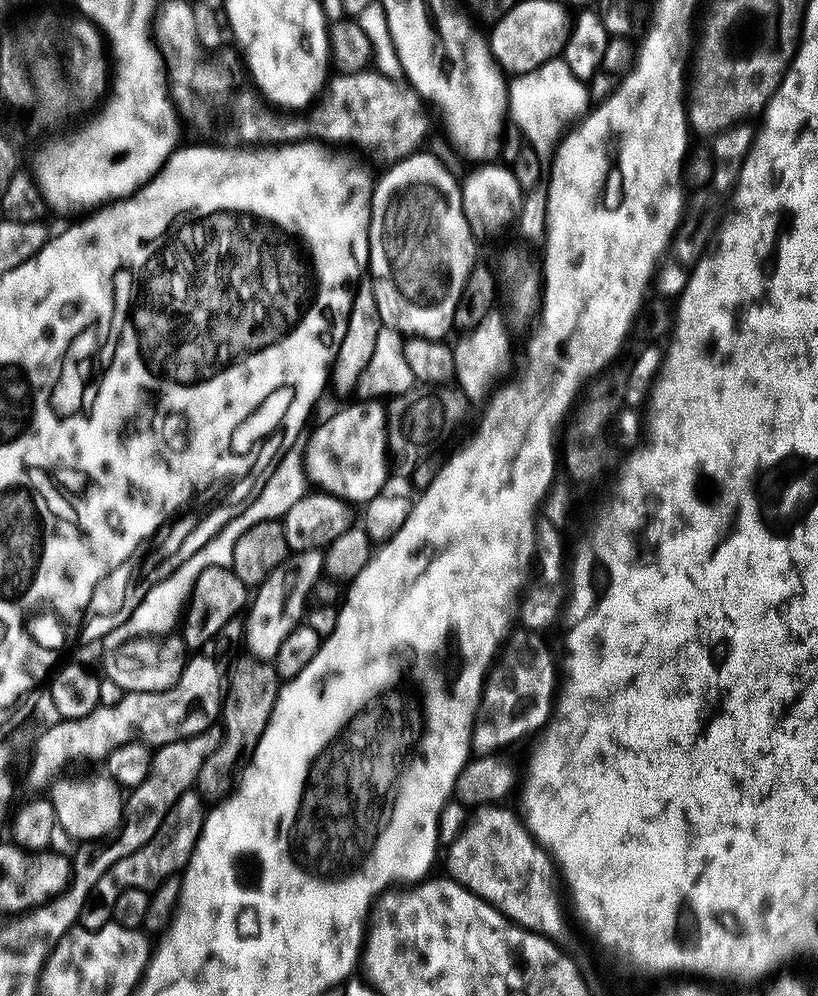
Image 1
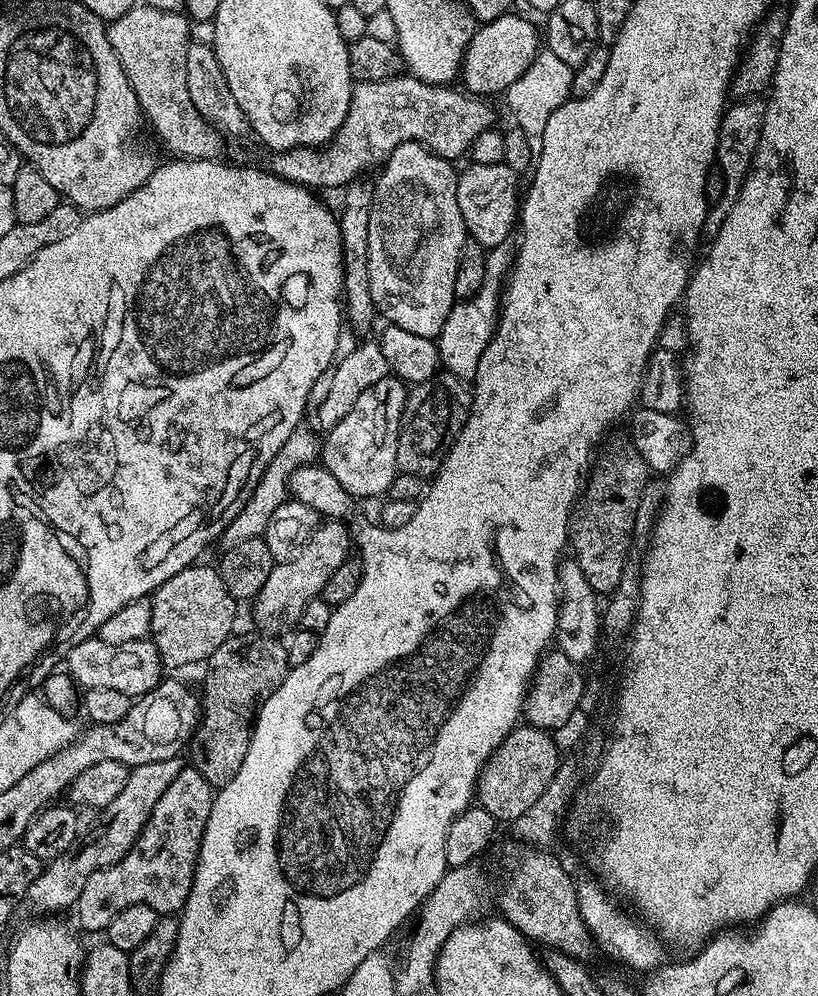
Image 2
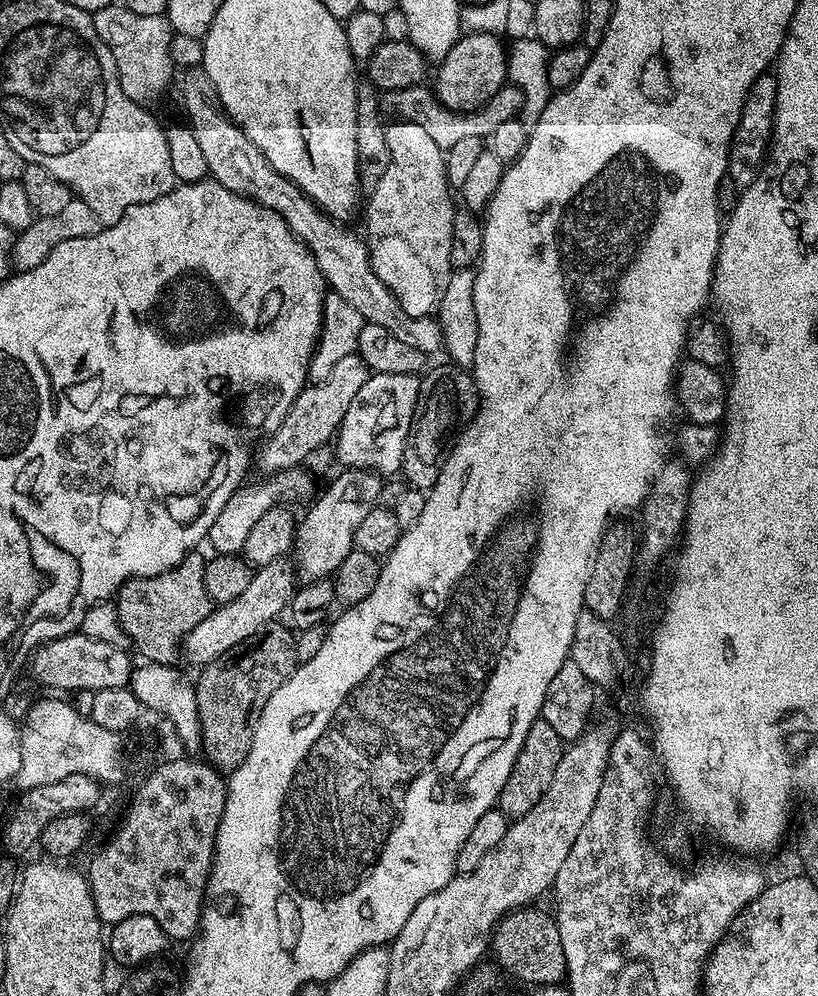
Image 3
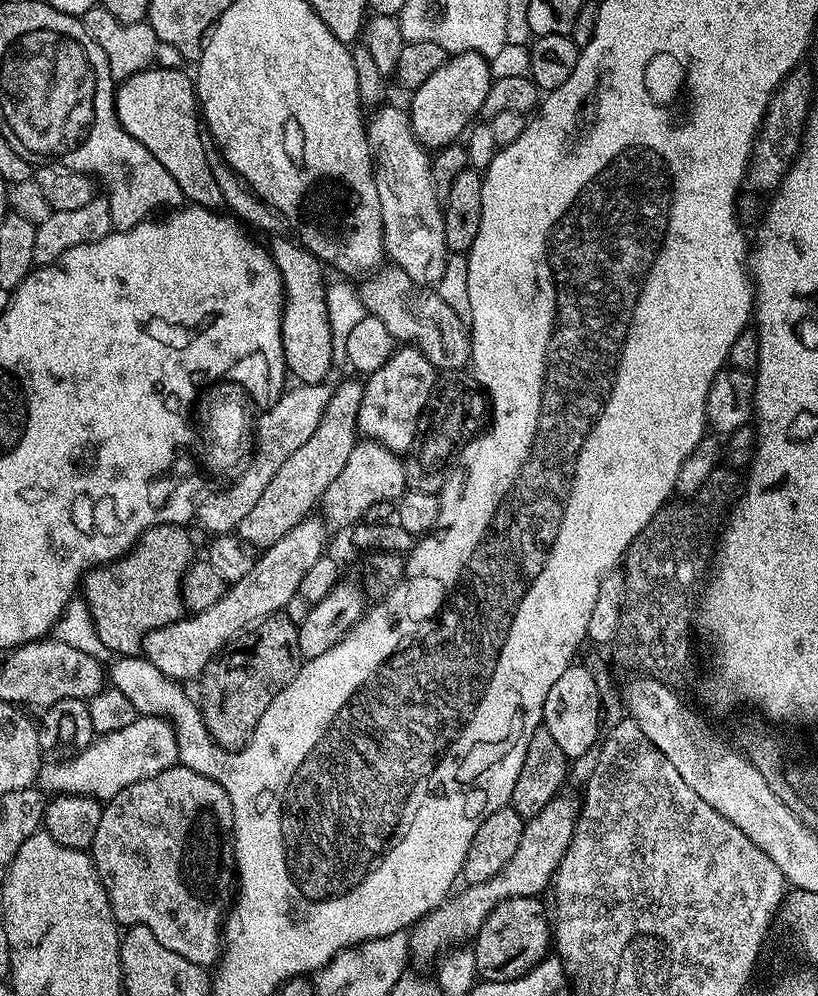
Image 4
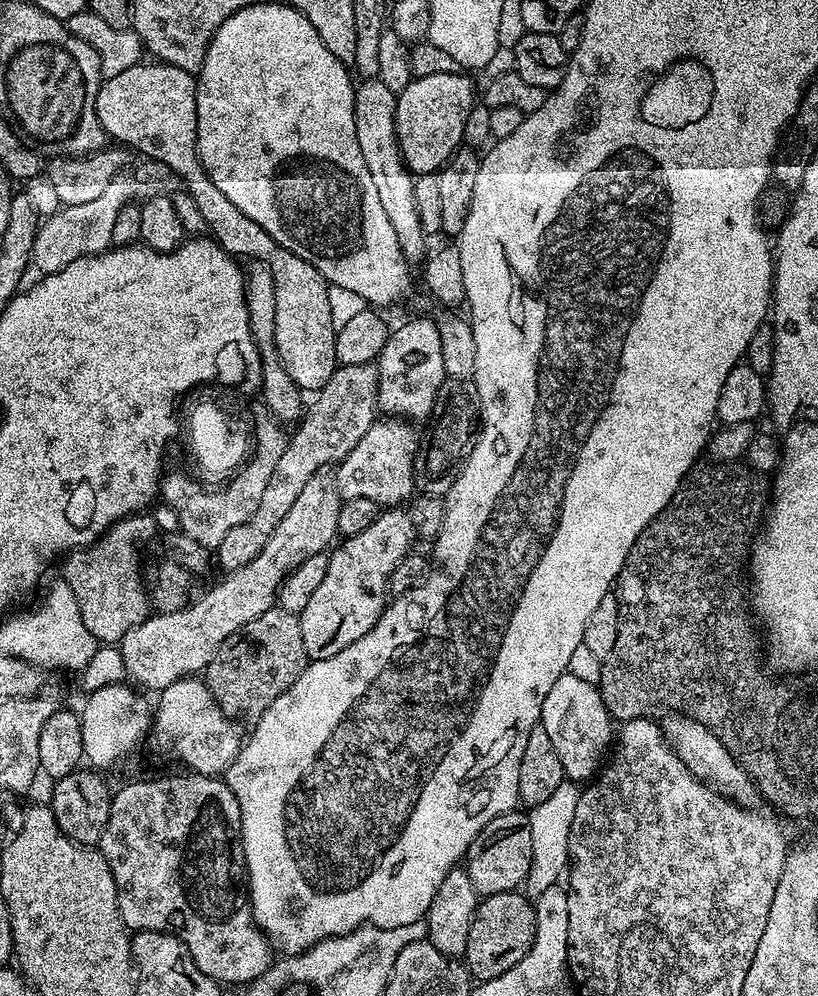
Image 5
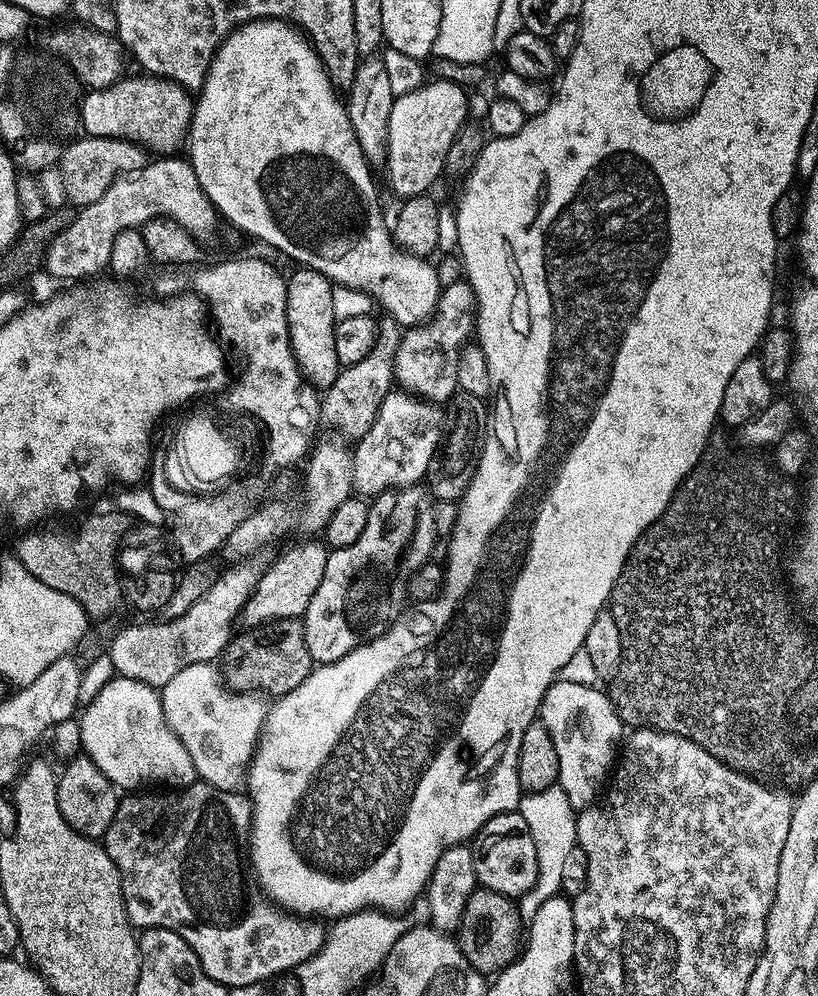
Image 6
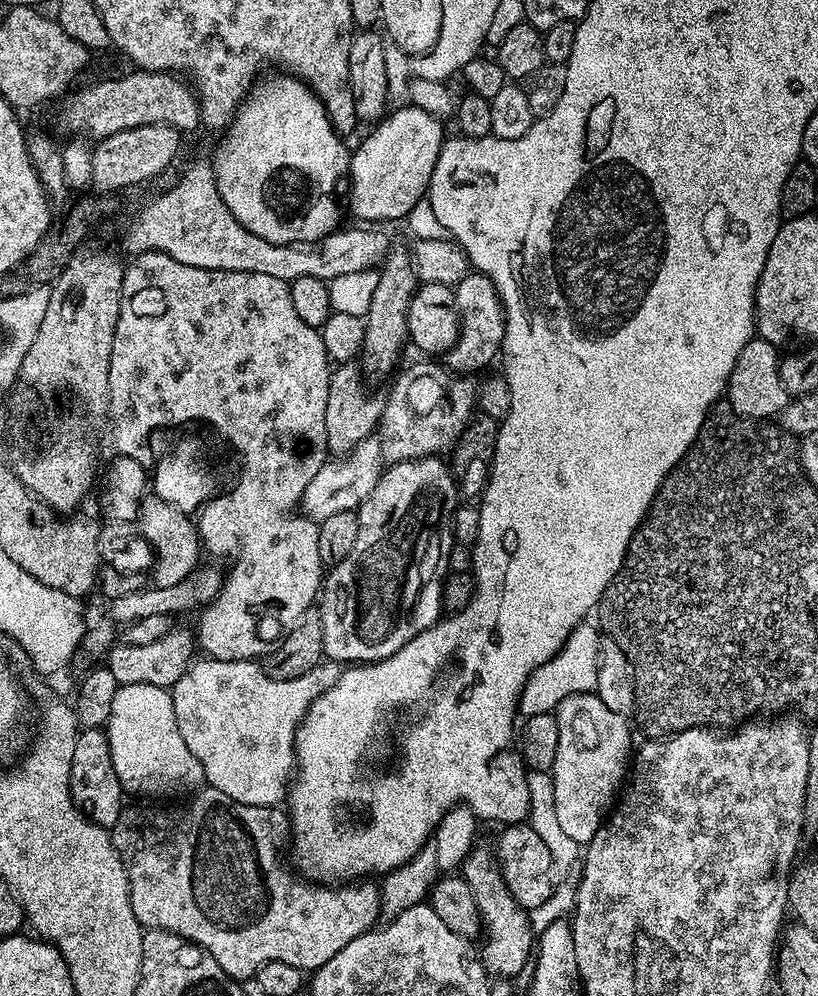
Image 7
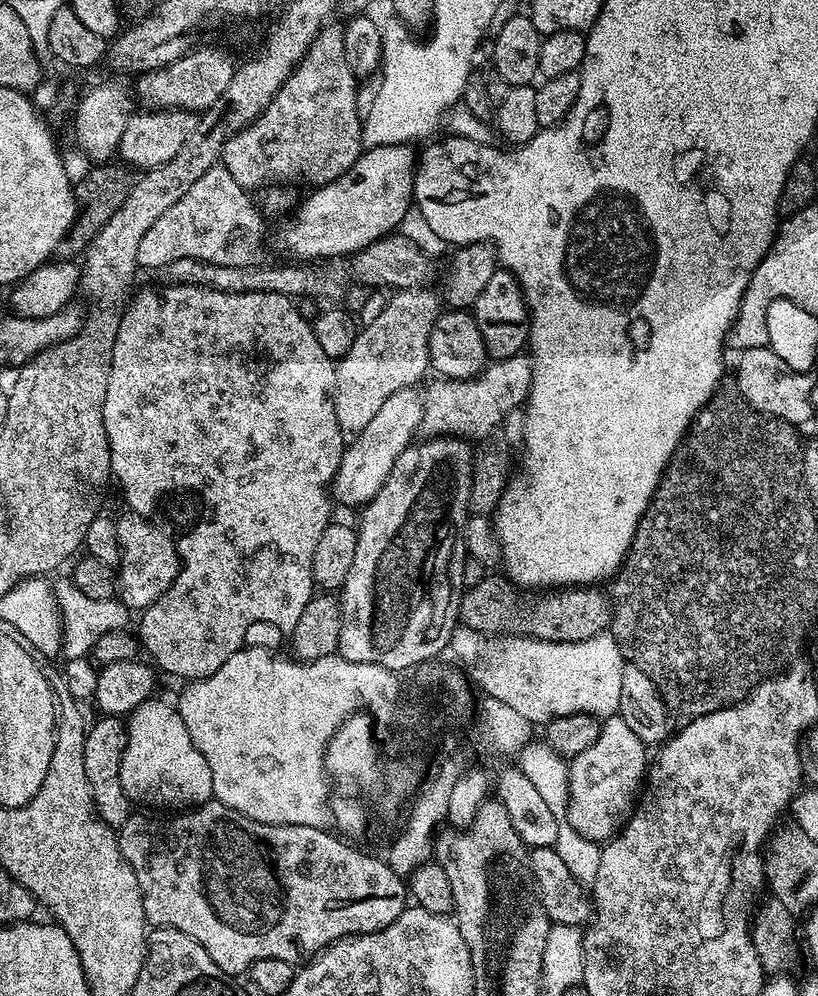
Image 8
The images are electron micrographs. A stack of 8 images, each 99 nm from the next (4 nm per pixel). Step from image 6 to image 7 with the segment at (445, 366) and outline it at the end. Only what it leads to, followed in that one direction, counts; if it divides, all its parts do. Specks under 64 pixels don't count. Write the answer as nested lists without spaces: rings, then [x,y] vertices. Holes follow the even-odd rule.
[[[475,270],[454,286],[456,308],[460,312],[460,336],[449,352],[443,353],[442,360],[453,374],[476,374],[492,359],[501,355],[504,347],[504,307],[498,290],[488,276]]]

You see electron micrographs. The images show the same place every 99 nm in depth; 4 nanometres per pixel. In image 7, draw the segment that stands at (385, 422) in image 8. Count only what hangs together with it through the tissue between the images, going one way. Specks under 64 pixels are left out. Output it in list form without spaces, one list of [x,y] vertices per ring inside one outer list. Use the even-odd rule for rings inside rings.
[[[379,439],[364,440],[347,456],[325,463],[324,468],[318,470],[314,478],[310,478],[310,486],[306,486],[299,502],[299,511],[309,520],[317,522],[330,518],[334,514],[356,512],[379,482],[381,471],[382,457]]]

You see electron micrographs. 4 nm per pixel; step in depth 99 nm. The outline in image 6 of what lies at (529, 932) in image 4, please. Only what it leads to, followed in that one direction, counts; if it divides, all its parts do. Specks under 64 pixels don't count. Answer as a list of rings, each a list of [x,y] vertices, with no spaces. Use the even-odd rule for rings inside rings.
[[[479,886],[475,888],[467,898],[463,915],[456,930],[456,941],[463,950],[464,957],[483,976],[497,975],[517,957],[518,936],[520,934],[521,937],[522,934],[519,909],[513,899],[502,896],[496,891]]]

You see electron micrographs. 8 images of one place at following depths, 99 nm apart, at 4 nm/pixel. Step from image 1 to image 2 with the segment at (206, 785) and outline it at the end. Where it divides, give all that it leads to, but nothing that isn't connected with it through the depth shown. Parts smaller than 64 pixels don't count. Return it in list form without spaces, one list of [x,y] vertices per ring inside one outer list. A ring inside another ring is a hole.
[[[272,634],[260,636],[228,637],[218,650],[206,661],[208,673],[204,676],[204,692],[202,691],[202,715],[200,727],[196,729],[194,745],[196,744],[196,760],[194,767],[202,776],[212,783],[213,789],[225,788],[242,770],[242,762],[246,762],[246,750],[249,737],[244,736],[212,736],[208,728],[245,728],[253,727],[258,715],[257,709],[282,686],[288,676],[288,645],[282,639]]]

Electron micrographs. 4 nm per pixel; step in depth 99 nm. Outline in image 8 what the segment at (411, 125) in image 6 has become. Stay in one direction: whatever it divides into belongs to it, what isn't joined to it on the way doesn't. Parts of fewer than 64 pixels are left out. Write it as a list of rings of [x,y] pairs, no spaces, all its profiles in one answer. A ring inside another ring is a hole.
[[[408,142],[368,148],[346,174],[329,184],[313,187],[300,209],[293,211],[277,230],[281,250],[300,262],[324,262],[320,260],[332,260],[335,256],[350,258],[375,240],[395,233],[414,200],[412,183],[418,156],[415,151],[412,153],[412,148]]]

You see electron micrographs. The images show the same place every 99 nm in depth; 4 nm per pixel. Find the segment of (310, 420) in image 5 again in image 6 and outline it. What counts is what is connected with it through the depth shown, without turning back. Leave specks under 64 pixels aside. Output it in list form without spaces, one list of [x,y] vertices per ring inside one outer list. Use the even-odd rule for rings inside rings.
[[[386,316],[383,319],[377,323],[375,340],[370,352],[354,366],[343,367],[334,384],[325,389],[321,399],[323,421],[340,426],[345,432],[343,435],[350,436],[349,439],[352,440],[360,439],[369,432],[386,394],[393,389],[395,383],[396,356],[403,333],[392,317]]]

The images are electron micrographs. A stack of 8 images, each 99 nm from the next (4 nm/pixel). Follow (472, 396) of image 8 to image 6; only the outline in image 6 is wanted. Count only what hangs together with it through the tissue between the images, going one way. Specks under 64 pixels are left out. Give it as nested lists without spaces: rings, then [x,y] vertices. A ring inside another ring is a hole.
[[[391,390],[386,394],[369,432],[357,439],[354,444],[352,486],[361,497],[375,498],[390,488],[405,488],[409,484],[420,484],[427,477],[430,462],[434,458],[437,448],[440,447],[442,425],[446,420],[446,412],[444,416],[444,412],[440,408],[443,407],[439,403],[421,398],[408,390]]]

